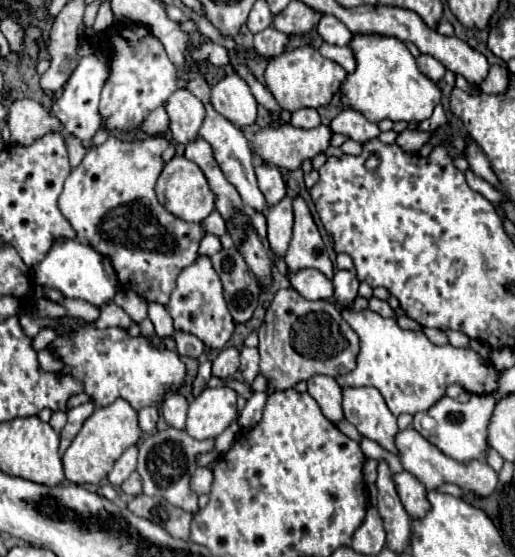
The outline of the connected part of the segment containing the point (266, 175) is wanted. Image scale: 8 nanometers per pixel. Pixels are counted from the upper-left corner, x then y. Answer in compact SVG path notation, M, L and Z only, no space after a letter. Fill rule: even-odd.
M254 156L254 170L258 178L258 186L268 202L268 206L274 206L286 196L286 182L282 178L282 172L278 166L264 166L260 158Z

